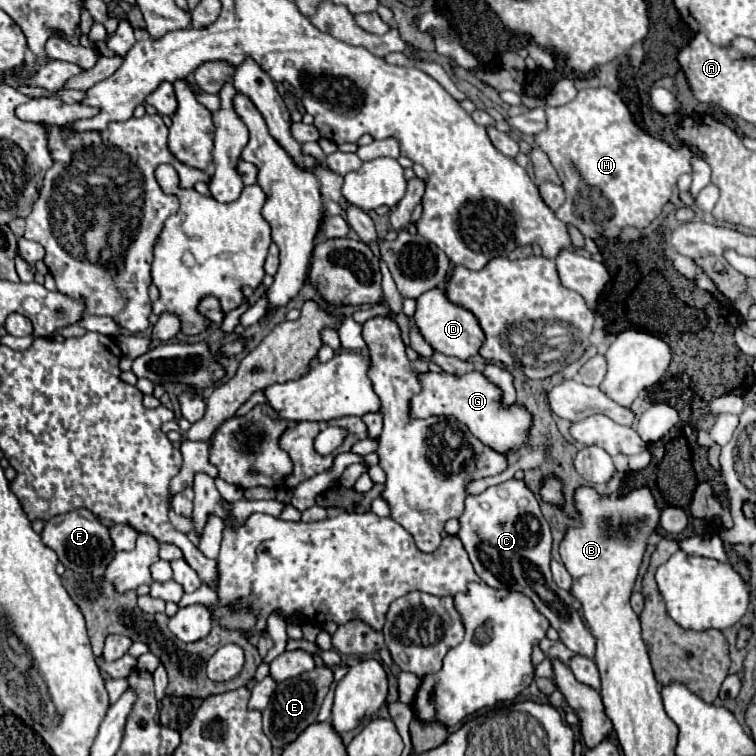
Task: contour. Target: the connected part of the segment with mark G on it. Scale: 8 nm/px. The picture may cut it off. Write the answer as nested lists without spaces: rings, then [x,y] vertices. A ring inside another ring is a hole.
[[[481,371],[467,373],[463,377],[455,377],[449,373],[425,373],[421,375],[423,391],[411,399],[411,415],[413,417],[431,417],[431,415],[455,415],[459,421],[467,423],[471,433],[479,437],[485,445],[493,447],[499,453],[507,453],[509,449],[521,449],[525,445],[525,435],[531,425],[531,415],[525,407],[505,409],[499,405],[501,391],[491,385]]]

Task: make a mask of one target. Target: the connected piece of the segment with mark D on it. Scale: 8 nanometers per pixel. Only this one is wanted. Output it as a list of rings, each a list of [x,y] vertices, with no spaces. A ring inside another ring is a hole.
[[[447,279],[439,287],[419,295],[417,311],[415,311],[415,315],[411,319],[415,321],[415,325],[421,331],[423,339],[435,351],[439,351],[443,355],[459,357],[463,361],[467,361],[469,357],[477,355],[479,347],[485,341],[483,329],[479,327],[479,321],[475,319],[475,315],[471,315],[471,311],[467,311],[465,307],[459,307],[457,303],[451,303],[451,299],[447,299]]]

